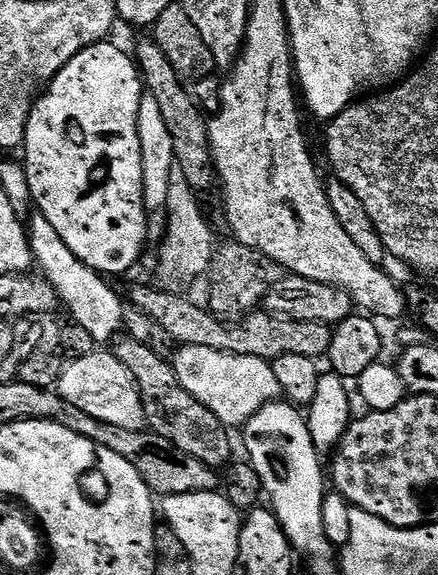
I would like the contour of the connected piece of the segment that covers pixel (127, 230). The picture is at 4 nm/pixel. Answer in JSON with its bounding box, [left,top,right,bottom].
[23,44,151,275]

